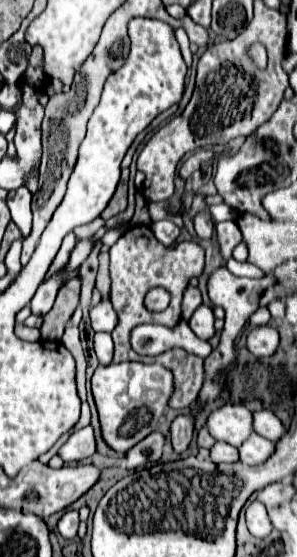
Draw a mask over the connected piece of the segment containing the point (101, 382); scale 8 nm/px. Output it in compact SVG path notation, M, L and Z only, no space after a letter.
M121 362L109 366L97 366L91 378L91 392L95 398L101 436L107 446L119 454L131 450L145 436L155 432L159 416L171 398L173 376L167 368L159 364L141 364L141 362Z

